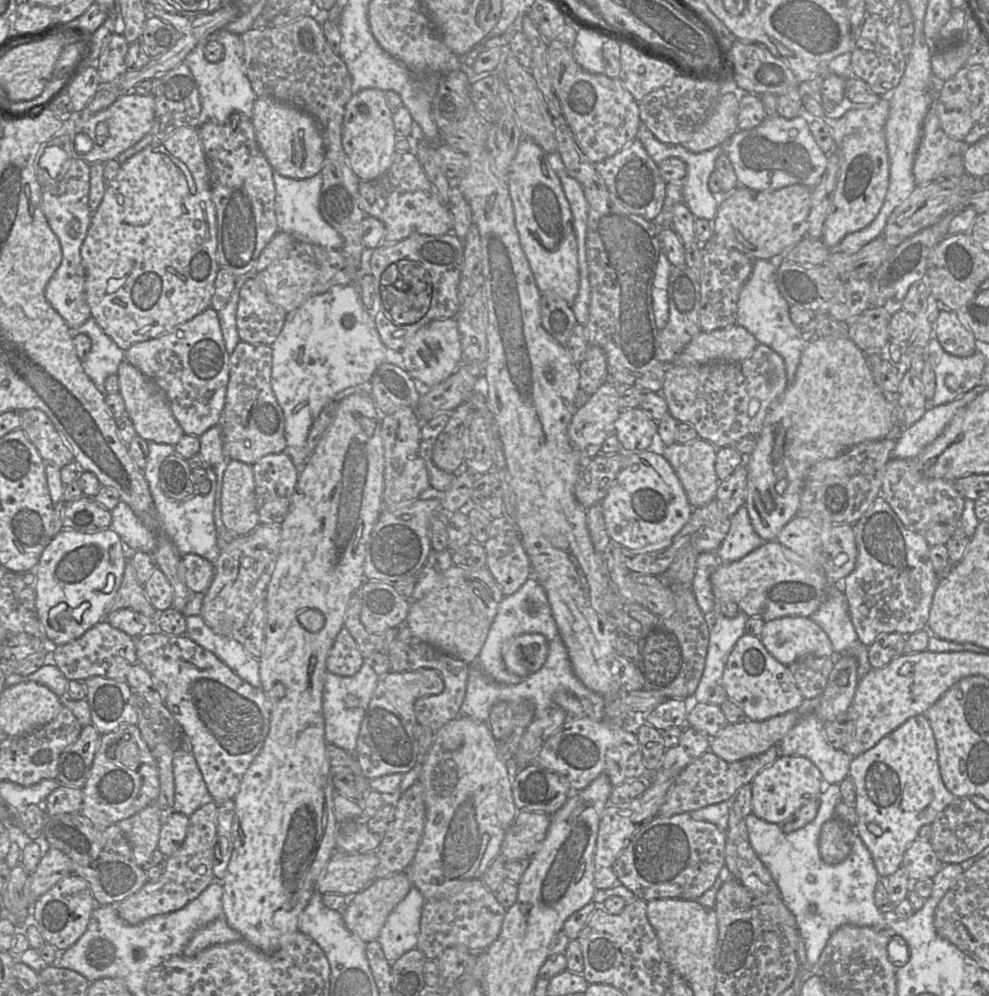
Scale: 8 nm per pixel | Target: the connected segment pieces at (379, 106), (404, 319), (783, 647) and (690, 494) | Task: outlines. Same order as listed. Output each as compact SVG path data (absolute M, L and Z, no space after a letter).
M375 88L354 93L345 106L341 133L342 147L350 168L360 181L377 178L392 164L396 153L393 112L385 93Z
M403 259L396 265L400 278L409 285L409 290L400 291L394 285L383 285L381 293L385 314L393 324L413 324L429 310L432 300L431 276L417 261Z
M781 617L765 622L759 636L768 653L785 666L804 657L832 657L826 633L807 617Z
M699 437L684 444L675 442L664 447L662 456L675 471L692 508L704 506L715 499L720 482L715 472L716 452L713 444Z

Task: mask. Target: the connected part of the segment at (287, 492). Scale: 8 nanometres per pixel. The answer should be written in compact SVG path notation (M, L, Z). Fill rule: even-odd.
M285 451L263 456L252 467L260 524L281 525L300 473Z

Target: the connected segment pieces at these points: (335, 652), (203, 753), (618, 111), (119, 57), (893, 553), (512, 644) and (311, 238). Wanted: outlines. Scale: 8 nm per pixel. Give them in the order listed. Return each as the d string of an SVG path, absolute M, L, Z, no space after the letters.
M343 627L326 660L326 669L335 675L350 677L356 674L364 663L357 643L347 628Z
M157 630L132 638L138 663L158 683L164 705L190 740L192 753L213 802L220 805L227 800L234 800L240 790L244 773L261 751L269 732L270 703L263 690L242 680L212 652L198 645L187 635L172 635Z
M566 21L558 35L548 42L547 64L554 92L577 147L595 165L614 156L636 139L641 123L639 102L622 87L619 79L589 73L577 64L574 58L577 30Z
M116 32L104 38L100 55L94 64L101 83L109 83L127 71L125 57L128 46L124 35Z
M881 495L877 496L872 506L853 524L853 530L858 551L856 565L841 582L841 587L848 601L857 641L869 646L882 634L899 633L909 636L926 629L939 577L932 566L930 546L923 534L906 528Z
M538 633L514 636L502 647L502 657L507 670L523 679L542 667L547 652L547 641Z
M273 172L275 185L275 215L279 231L289 233L296 241L305 241L319 246L340 250L344 240L340 233L322 217L319 208L320 191L323 183L321 173L306 179L284 177Z

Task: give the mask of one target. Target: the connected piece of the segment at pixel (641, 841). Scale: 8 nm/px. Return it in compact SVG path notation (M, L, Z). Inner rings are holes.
M689 813L669 818L656 816L633 835L616 859L614 871L618 883L646 902L664 898L695 900L712 887L725 865L725 843L726 834L711 823L692 819Z

